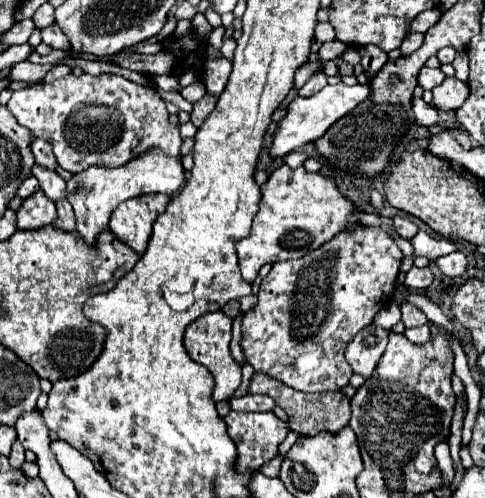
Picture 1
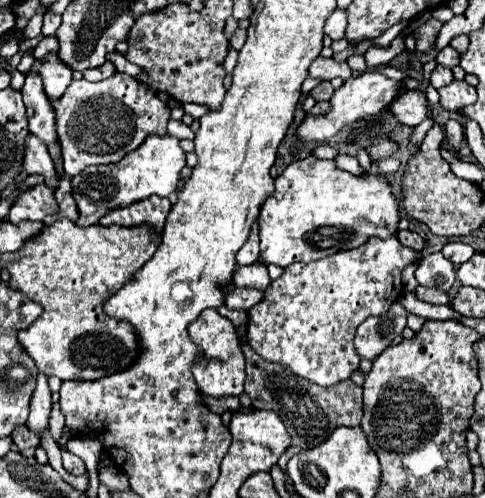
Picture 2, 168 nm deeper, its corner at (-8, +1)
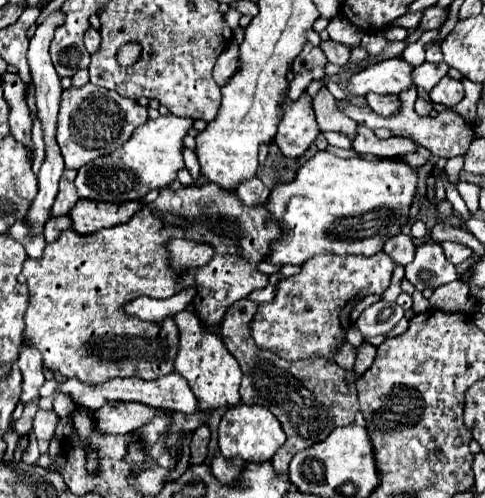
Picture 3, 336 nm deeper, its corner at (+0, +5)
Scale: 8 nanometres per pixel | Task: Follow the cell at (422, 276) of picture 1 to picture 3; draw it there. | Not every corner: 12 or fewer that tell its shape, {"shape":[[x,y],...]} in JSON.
{"shape":[[420,244],[406,278],[424,292],[458,280],[440,244]]}

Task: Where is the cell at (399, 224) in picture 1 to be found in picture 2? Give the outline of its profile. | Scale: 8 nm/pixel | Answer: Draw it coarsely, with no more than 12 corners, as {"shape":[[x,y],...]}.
{"shape":[[400,230],[402,246],[422,252],[424,240],[416,232]]}

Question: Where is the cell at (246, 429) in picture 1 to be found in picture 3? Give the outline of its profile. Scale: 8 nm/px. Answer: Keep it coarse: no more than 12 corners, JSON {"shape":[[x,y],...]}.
{"shape":[[238,404],[218,426],[224,458],[268,462],[286,442],[262,406]]}

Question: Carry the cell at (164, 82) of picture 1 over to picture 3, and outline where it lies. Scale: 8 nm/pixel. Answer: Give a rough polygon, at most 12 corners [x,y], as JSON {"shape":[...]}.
{"shape":[[90,28],[84,36],[86,50],[100,50],[100,32]]}

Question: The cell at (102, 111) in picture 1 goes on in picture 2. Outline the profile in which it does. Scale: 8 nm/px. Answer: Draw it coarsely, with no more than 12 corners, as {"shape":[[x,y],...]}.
{"shape":[[120,72],[54,110],[64,172],[166,134],[166,104]]}

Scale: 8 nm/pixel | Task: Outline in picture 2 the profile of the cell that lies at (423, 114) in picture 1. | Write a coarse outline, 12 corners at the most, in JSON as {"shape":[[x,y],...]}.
{"shape":[[404,90],[388,112],[404,126],[426,118],[426,98]]}

